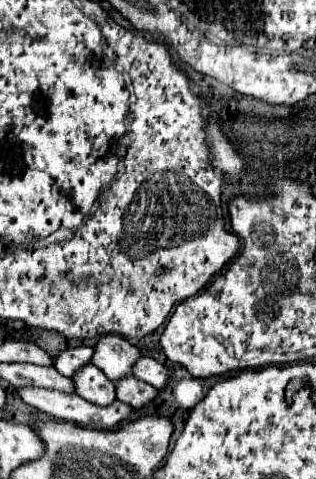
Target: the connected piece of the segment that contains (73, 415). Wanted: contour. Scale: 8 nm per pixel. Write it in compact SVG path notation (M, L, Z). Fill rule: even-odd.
M16 388L16 394L22 398L24 404L34 406L40 412L50 414L58 420L68 420L88 428L114 428L120 422L128 420L132 408L124 402L112 402L108 406L94 406L78 394L64 394L58 390L48 388Z

